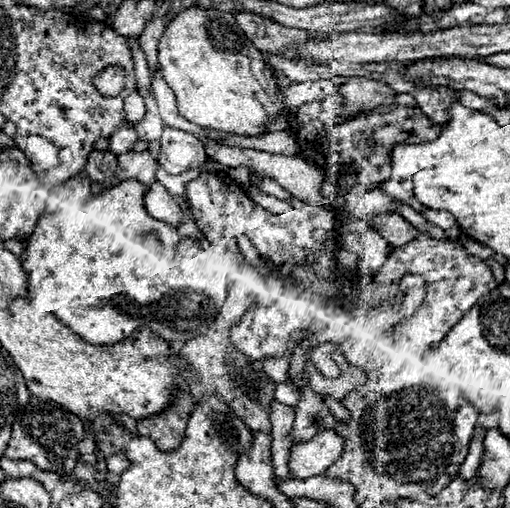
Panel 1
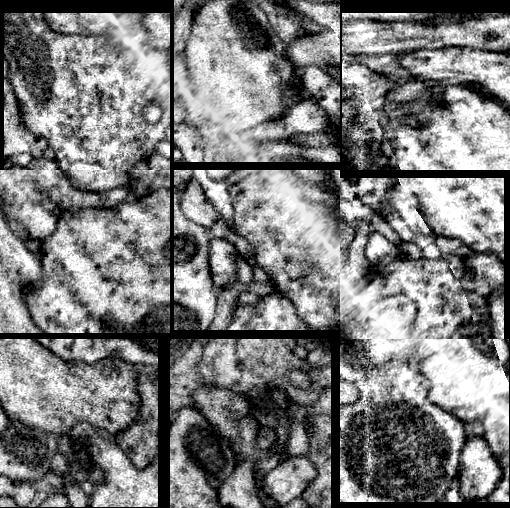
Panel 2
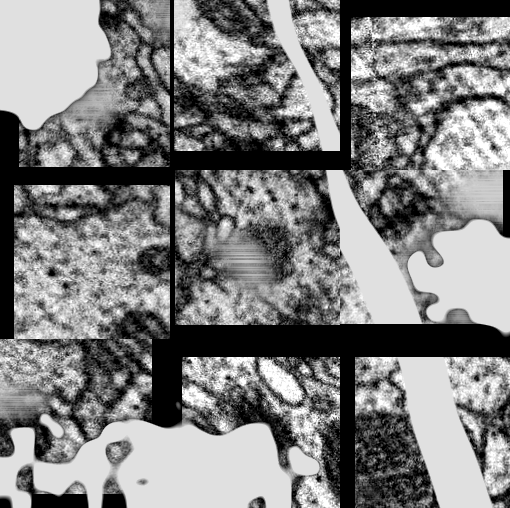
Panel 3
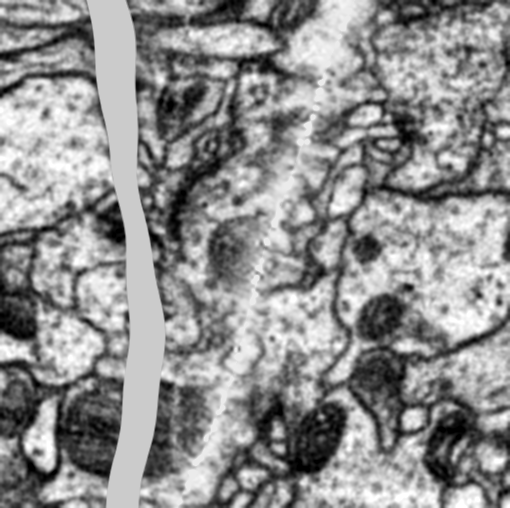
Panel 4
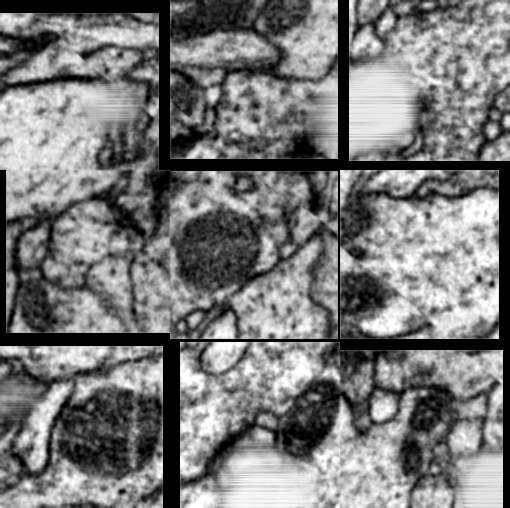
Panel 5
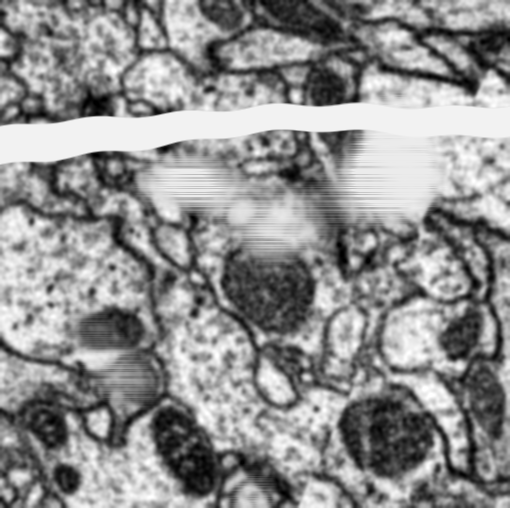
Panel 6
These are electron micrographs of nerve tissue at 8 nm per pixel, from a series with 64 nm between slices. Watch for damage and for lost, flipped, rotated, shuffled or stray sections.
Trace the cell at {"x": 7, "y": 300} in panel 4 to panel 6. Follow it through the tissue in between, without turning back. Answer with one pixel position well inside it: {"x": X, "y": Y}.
{"x": 420, "y": 334}

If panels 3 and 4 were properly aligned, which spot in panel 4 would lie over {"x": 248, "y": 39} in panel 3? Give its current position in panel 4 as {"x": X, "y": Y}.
{"x": 274, "y": 44}

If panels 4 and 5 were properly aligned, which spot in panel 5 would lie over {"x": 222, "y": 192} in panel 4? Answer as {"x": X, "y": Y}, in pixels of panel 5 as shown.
{"x": 195, "y": 192}

